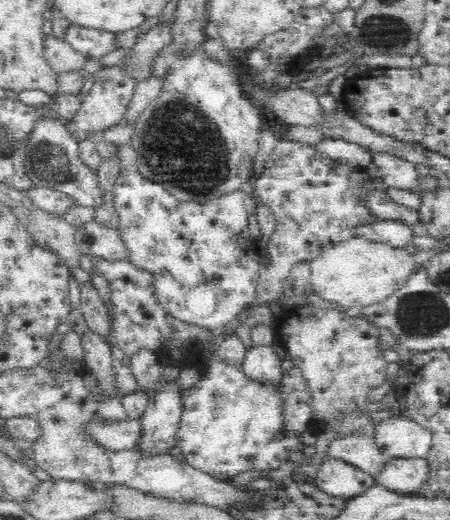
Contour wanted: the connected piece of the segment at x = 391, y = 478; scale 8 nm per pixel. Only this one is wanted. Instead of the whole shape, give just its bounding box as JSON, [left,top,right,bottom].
[376,458,430,496]

